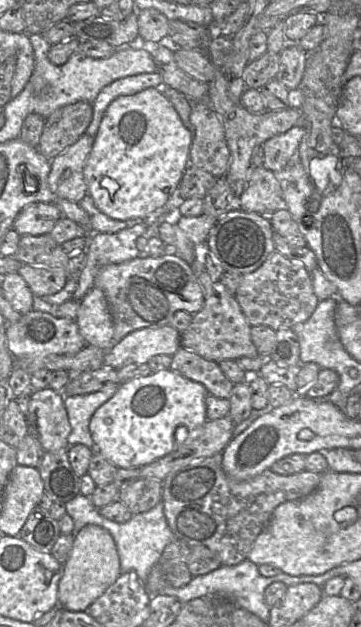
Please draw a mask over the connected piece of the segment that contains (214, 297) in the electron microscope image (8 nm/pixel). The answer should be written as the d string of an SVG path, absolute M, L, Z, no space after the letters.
M196 260L191 264L204 293L204 306L193 315L189 327L181 333L181 346L197 353L206 360L219 363L223 360L238 360L242 357L259 356L251 340L248 324L236 298L230 295L219 281L213 281L204 265Z

